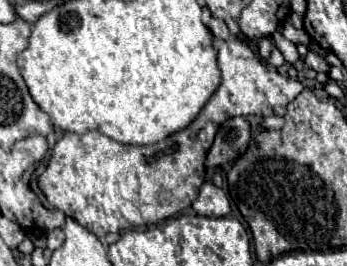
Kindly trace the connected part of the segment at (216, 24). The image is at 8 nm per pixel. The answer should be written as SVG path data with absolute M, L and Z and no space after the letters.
M213 17L211 21L209 21L209 25L207 25L209 29L211 29L211 33L215 35L215 37L219 37L219 39L229 39L231 35L229 35L229 29L227 29L227 25L225 25L225 21L223 19L217 19L217 17Z

